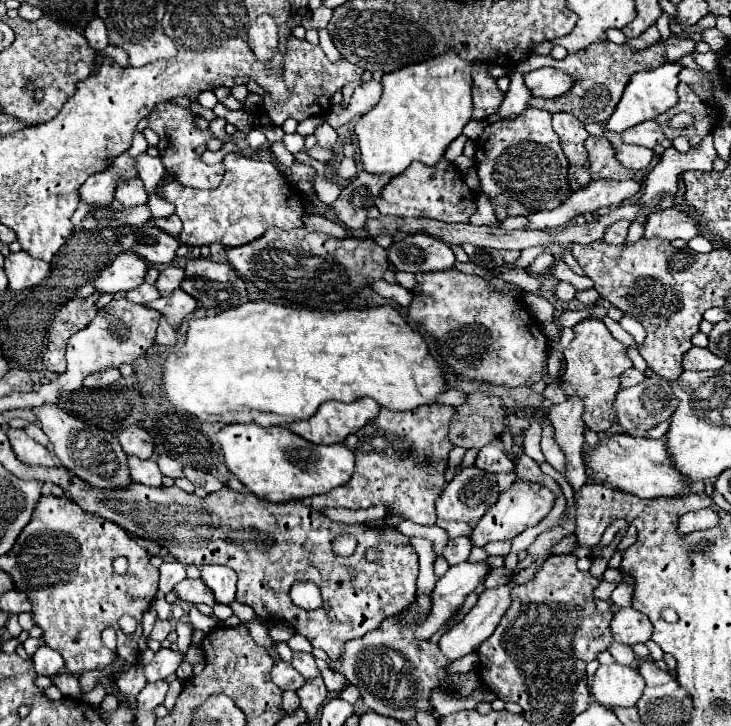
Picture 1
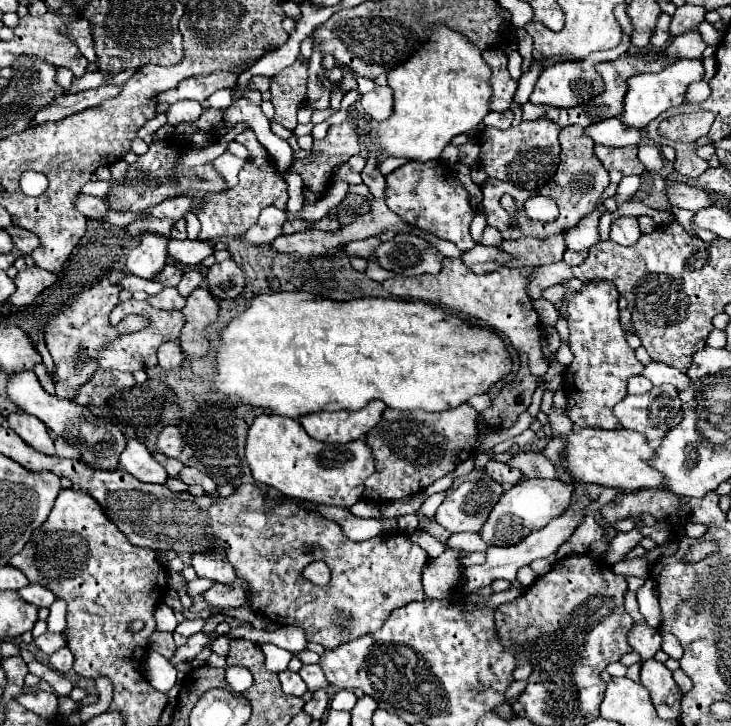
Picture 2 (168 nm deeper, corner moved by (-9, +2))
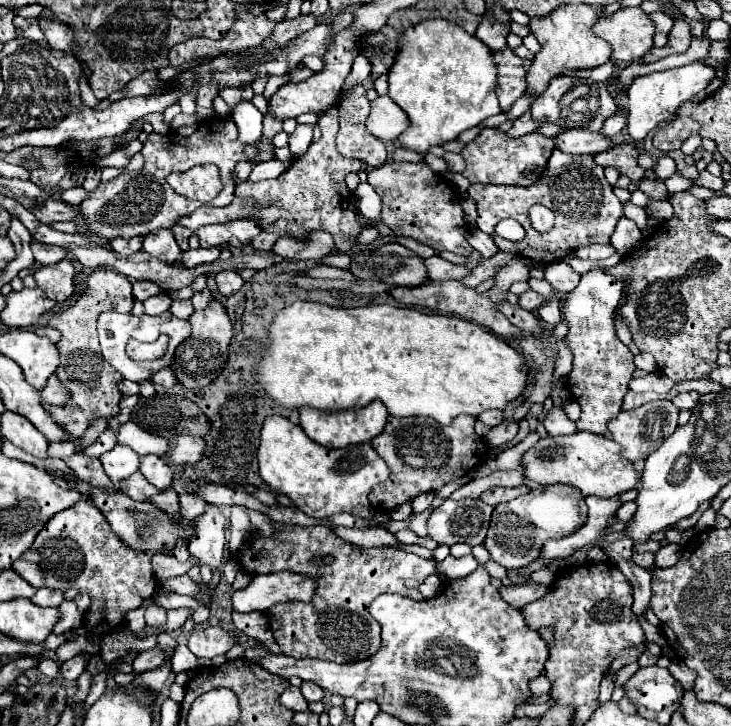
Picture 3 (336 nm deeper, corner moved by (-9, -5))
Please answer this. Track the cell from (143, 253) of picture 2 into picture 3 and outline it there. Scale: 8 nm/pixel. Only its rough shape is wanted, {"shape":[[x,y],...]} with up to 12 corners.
{"shape":[[156,230],[144,238],[142,250],[164,256],[166,264],[180,258],[170,230]]}

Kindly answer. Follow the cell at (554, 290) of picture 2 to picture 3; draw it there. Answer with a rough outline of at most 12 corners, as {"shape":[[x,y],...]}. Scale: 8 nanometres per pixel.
{"shape":[[528,290],[520,296],[524,310],[538,310],[548,302],[542,294]]}

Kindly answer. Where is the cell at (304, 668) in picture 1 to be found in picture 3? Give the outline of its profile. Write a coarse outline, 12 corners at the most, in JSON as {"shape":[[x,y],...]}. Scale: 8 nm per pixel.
{"shape":[[302,682],[300,690],[308,702],[318,702],[324,690],[314,682]]}

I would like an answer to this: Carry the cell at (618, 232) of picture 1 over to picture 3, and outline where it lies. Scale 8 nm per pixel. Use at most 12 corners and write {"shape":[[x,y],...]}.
{"shape":[[626,216],[616,224],[610,244],[628,256],[644,236]]}

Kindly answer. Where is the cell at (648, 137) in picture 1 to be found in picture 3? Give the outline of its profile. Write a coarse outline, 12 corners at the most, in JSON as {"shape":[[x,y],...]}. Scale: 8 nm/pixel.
{"shape":[[564,130],[556,146],[570,154],[598,154],[614,138],[590,130]]}

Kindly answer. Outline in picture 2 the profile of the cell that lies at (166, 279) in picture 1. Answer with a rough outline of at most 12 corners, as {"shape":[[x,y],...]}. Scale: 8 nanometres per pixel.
{"shape":[[196,269],[182,277],[178,291],[188,297],[204,285],[202,273]]}

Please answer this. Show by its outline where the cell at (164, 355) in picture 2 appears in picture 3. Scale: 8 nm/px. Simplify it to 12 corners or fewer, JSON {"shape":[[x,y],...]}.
{"shape":[[162,368],[152,376],[152,382],[172,388],[176,384],[174,372]]}

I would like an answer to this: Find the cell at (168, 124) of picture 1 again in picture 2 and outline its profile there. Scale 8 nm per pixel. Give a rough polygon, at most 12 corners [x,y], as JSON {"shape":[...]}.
{"shape":[[229,151],[214,159],[228,187],[238,185],[242,159]]}

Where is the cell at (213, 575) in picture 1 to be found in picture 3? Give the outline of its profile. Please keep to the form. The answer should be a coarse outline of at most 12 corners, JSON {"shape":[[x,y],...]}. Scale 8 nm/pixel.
{"shape":[[214,508],[196,518],[190,556],[220,572],[226,518]]}

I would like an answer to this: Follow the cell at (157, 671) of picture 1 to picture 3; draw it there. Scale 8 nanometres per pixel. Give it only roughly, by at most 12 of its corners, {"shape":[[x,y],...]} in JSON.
{"shape":[[218,626],[200,628],[188,638],[198,658],[226,654],[232,634]]}

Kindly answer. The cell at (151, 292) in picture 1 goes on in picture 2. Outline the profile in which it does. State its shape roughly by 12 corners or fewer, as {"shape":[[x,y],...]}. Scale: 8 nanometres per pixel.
{"shape":[[176,287],[152,295],[148,303],[156,309],[182,309],[186,299]]}

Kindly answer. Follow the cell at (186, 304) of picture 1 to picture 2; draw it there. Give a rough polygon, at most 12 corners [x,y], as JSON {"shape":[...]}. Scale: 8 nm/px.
{"shape":[[198,287],[182,313],[180,347],[188,357],[206,357],[206,327],[218,319],[218,303]]}

